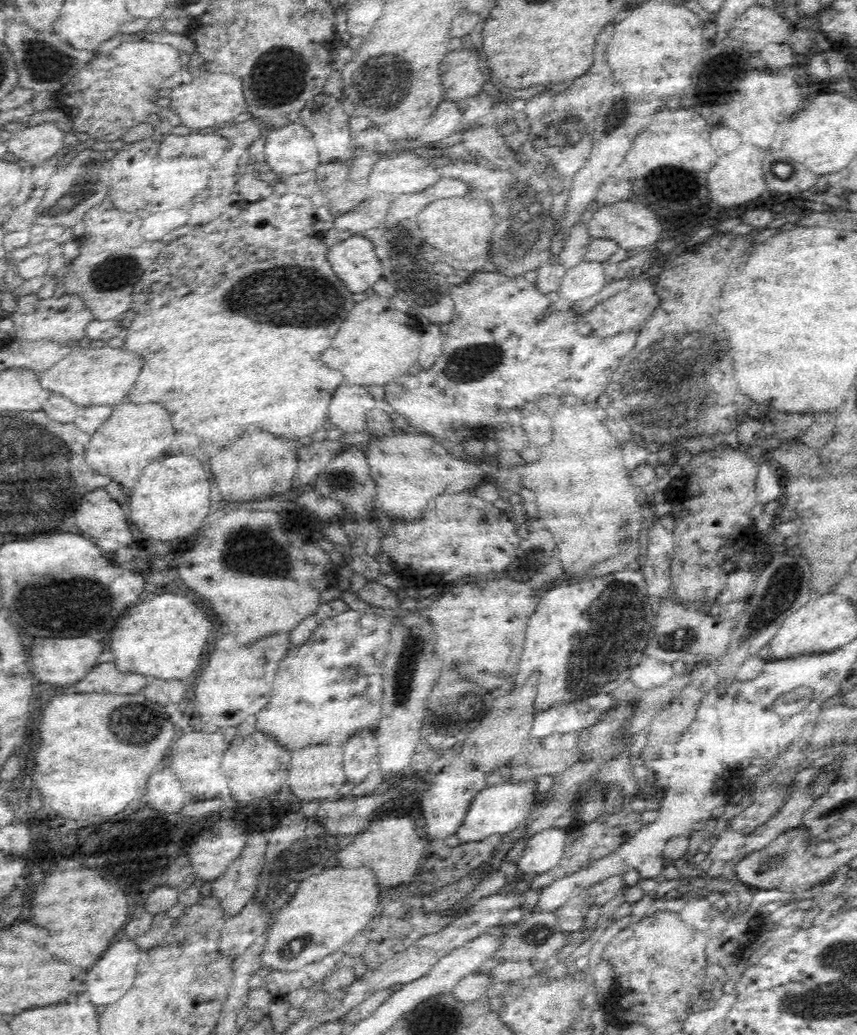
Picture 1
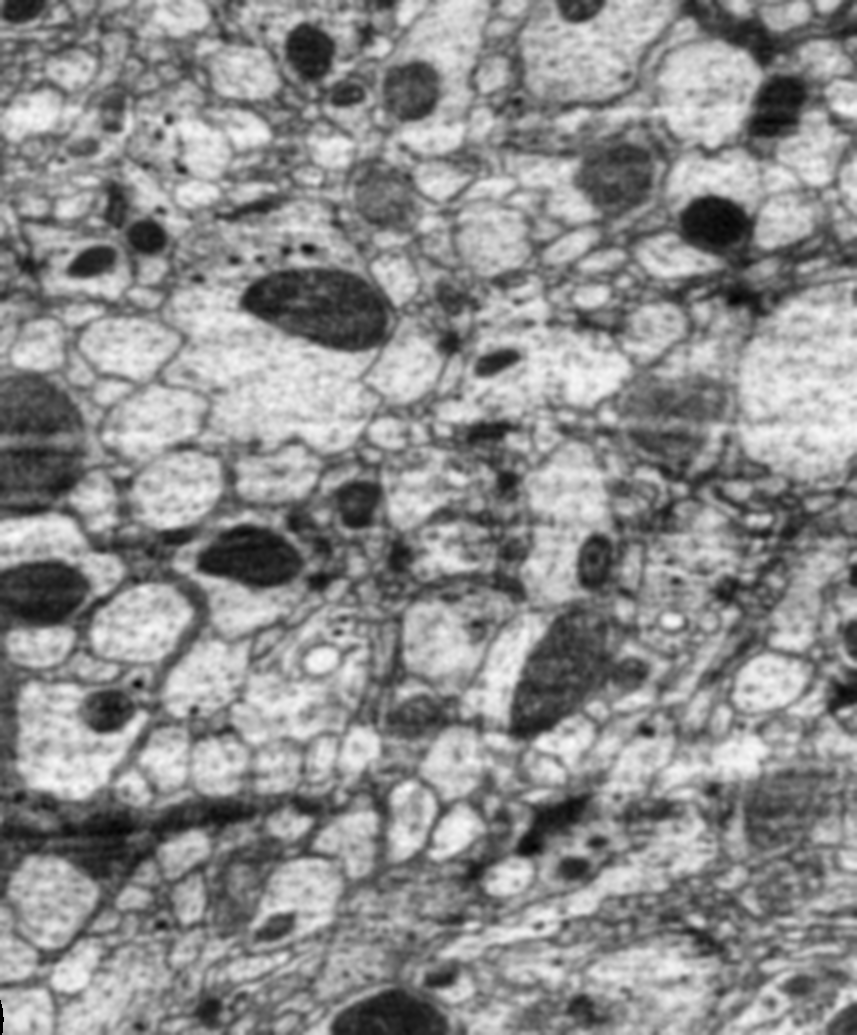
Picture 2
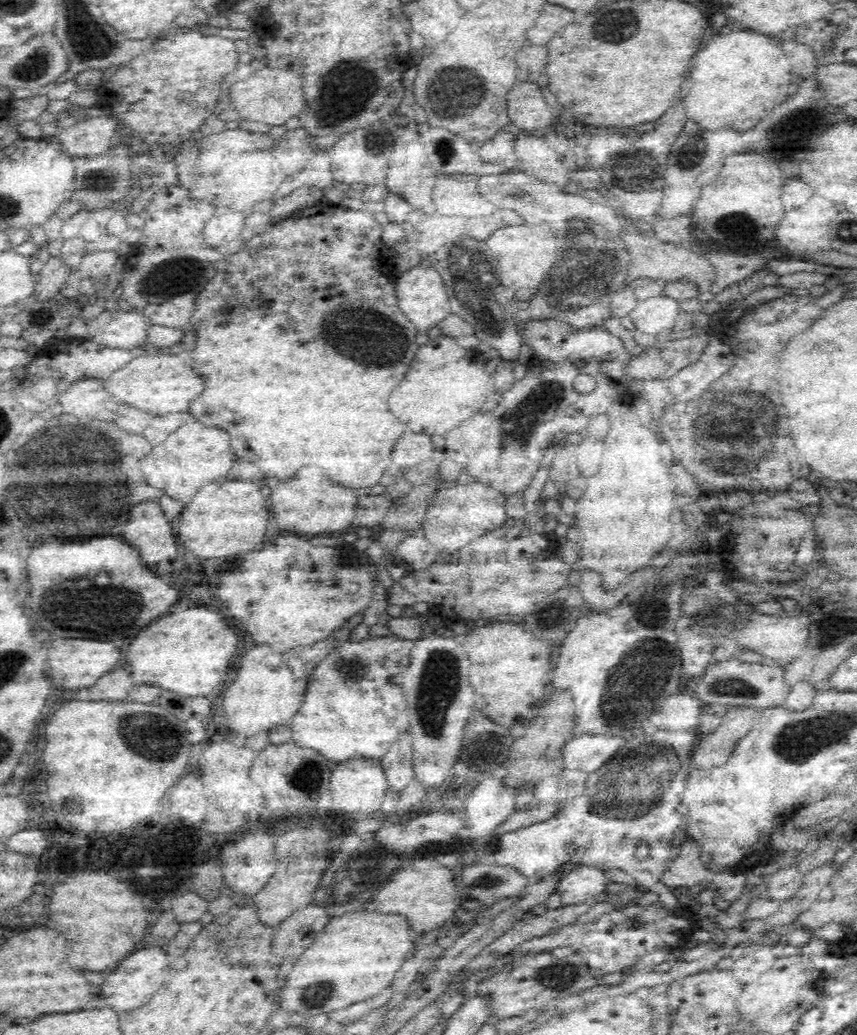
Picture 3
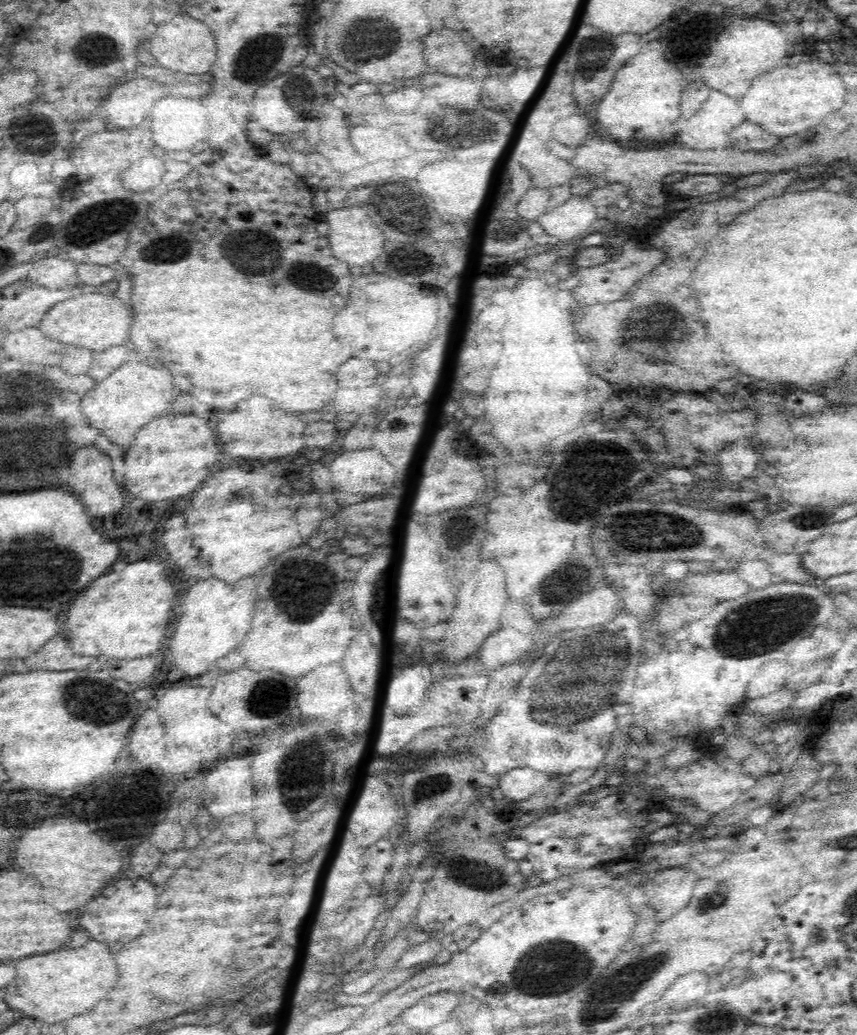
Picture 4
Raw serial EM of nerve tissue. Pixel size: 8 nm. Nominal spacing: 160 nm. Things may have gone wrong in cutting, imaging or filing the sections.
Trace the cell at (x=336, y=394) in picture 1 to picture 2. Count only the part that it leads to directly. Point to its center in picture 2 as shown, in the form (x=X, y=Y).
(x=388, y=432)

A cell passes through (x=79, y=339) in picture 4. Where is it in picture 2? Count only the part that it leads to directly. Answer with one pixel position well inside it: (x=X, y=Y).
(x=132, y=347)

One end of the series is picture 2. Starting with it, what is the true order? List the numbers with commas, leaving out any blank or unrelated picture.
2, 1, 3, 4

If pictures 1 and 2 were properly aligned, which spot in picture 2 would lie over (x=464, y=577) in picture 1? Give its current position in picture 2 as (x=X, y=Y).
(x=439, y=577)

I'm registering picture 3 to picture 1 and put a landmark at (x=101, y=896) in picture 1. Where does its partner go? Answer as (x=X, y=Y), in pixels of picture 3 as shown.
(x=126, y=913)

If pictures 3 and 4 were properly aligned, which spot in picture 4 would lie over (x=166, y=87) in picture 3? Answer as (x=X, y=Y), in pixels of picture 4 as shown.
(x=91, y=32)

